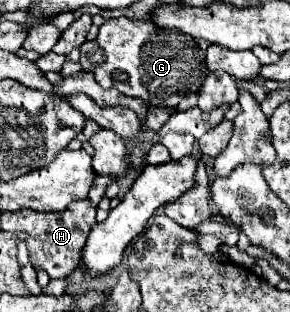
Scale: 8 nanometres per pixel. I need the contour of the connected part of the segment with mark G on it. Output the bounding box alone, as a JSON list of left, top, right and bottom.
[79,18,207,106]

